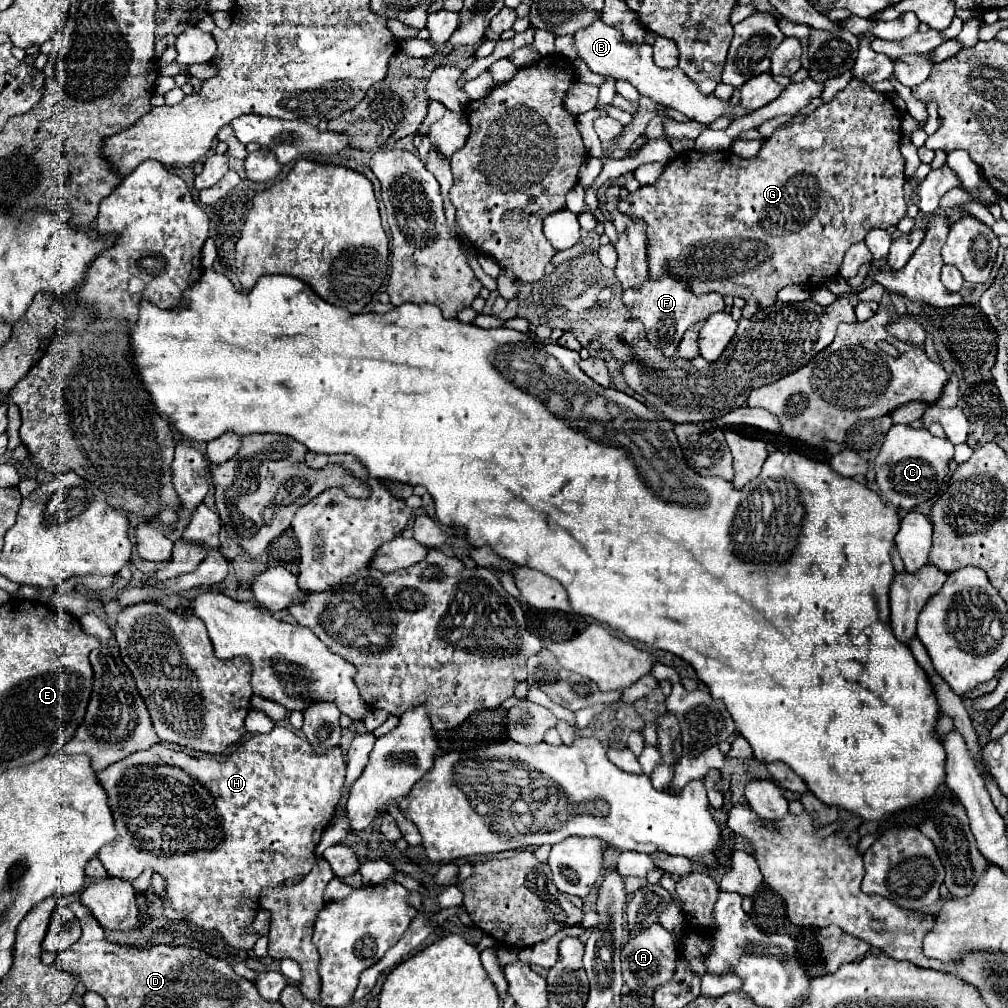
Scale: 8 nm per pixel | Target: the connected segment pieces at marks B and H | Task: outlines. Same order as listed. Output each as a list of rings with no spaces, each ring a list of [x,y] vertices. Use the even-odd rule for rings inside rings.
[[[596,20],[592,26],[588,26],[588,30],[580,30],[574,34],[574,42],[578,48],[580,58],[588,64],[588,68],[596,74],[604,74],[604,76],[612,76],[614,80],[626,80],[630,82],[642,96],[652,98],[658,104],[676,108],[680,112],[684,112],[688,118],[702,122],[702,124],[710,124],[714,120],[718,120],[720,116],[730,116],[732,120],[738,120],[742,116],[748,114],[746,108],[742,108],[742,104],[732,106],[730,100],[720,100],[714,94],[702,94],[696,86],[696,82],[692,82],[680,68],[676,70],[660,70],[654,64],[652,58],[652,46],[648,44],[634,44],[624,40],[622,32],[604,24],[602,20]]]
[[[276,726],[270,734],[254,734],[222,760],[194,758],[164,744],[154,744],[98,774],[118,830],[116,840],[102,846],[98,858],[108,876],[120,880],[134,880],[146,868],[154,868],[168,880],[168,892],[162,896],[166,904],[184,912],[186,920],[200,928],[218,930],[230,946],[250,950],[258,934],[246,934],[246,926],[260,910],[260,890],[282,886],[288,878],[308,874],[314,868],[314,848],[334,816],[344,778],[346,762],[340,746],[316,754],[308,740],[284,726]]]

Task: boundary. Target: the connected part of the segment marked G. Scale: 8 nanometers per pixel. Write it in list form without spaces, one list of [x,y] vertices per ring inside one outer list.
[[[848,82],[848,86],[834,96],[824,106],[818,106],[804,122],[794,122],[794,124],[782,124],[774,130],[774,134],[766,140],[768,142],[768,152],[766,152],[766,142],[762,144],[762,150],[758,158],[754,160],[744,160],[736,156],[732,150],[716,152],[716,154],[704,154],[698,150],[688,150],[680,152],[676,158],[672,158],[660,178],[650,184],[650,186],[640,186],[636,192],[630,192],[626,198],[618,202],[618,212],[630,216],[632,220],[642,220],[646,224],[646,254],[648,254],[648,272],[650,278],[660,278],[660,272],[664,268],[670,270],[672,276],[680,278],[684,284],[694,294],[706,294],[706,292],[718,292],[726,296],[738,296],[746,302],[744,306],[744,318],[754,316],[758,310],[768,308],[776,302],[776,294],[790,284],[800,284],[800,286],[810,286],[810,288],[820,288],[822,278],[832,278],[838,274],[842,258],[846,250],[862,242],[868,234],[868,230],[874,228],[890,228],[896,226],[898,220],[906,216],[906,200],[904,200],[904,156],[900,154],[900,112],[894,106],[894,102],[874,90],[864,90],[858,82]]]

